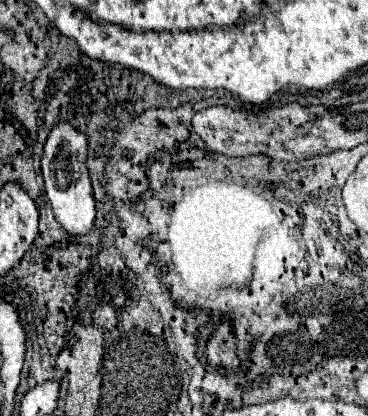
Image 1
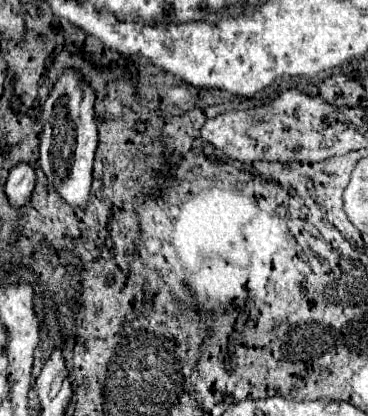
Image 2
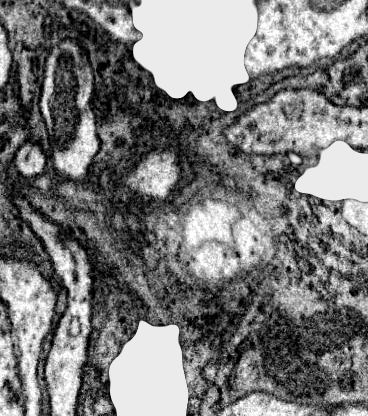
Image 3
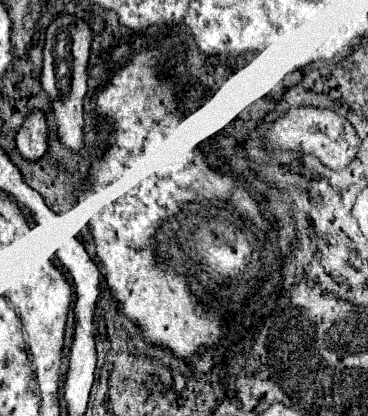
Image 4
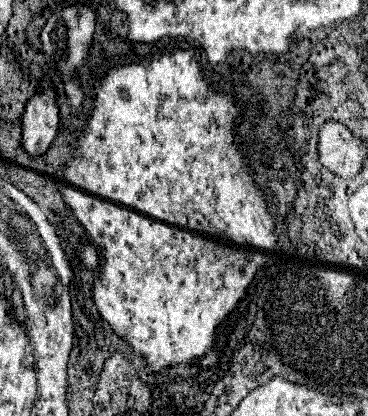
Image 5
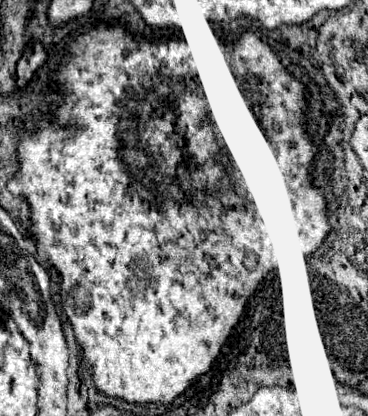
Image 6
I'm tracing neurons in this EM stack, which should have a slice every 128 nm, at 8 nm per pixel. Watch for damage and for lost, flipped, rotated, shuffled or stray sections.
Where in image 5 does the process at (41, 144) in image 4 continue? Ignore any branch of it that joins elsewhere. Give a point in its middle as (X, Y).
(40, 121)

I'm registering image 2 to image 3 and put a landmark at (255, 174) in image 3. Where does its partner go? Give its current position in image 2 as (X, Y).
(255, 174)

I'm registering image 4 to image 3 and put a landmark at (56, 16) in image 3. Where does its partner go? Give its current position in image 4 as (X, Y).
(55, 14)

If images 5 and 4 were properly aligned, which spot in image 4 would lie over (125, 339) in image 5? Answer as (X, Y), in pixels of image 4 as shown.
(125, 351)

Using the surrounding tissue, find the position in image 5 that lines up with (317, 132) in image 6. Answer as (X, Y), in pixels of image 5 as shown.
(298, 146)

